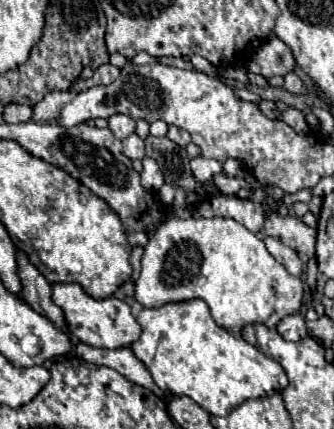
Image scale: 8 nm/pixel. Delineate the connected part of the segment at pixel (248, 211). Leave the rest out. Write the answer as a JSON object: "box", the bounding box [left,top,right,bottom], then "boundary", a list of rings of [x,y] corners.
{"box":[193,197,265,233],"boundary":[[[213,197],[213,199],[201,201],[195,207],[193,215],[195,217],[215,217],[215,211],[217,211],[217,217],[231,217],[253,233],[261,231],[263,219],[265,219],[265,211],[261,205],[257,205],[253,201],[223,199],[223,197]]]}

